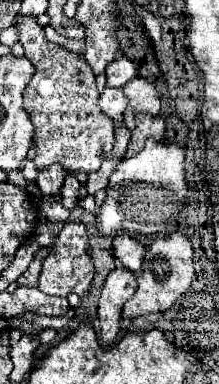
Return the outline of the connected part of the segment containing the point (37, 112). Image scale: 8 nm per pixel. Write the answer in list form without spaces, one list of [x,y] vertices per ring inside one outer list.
[[[19,17],[19,43],[27,59],[35,67],[35,75],[23,91],[23,105],[35,127],[35,165],[47,167],[61,163],[69,171],[95,173],[103,159],[113,149],[113,119],[109,119],[97,105],[99,91],[95,89],[95,75],[81,53],[73,53],[61,45],[49,43],[43,27],[35,17]]]

